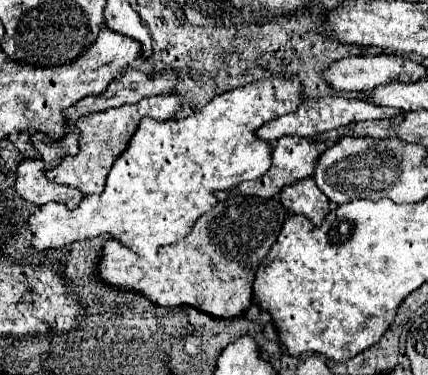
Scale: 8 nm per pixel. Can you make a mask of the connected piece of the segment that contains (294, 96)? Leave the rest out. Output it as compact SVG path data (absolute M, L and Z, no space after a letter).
M263 78L261 82L251 82L249 86L241 86L233 92L229 90L229 94L219 94L209 104L205 104L205 108L189 118L169 118L165 122L157 122L155 118L143 118L137 132L129 140L125 154L121 154L121 158L117 158L117 162L113 164L103 194L85 196L83 202L73 210L69 210L63 202L43 204L41 210L29 218L33 248L61 248L65 244L109 232L131 250L151 258L159 246L185 240L185 234L189 234L193 222L197 222L201 214L207 214L217 204L215 190L233 188L245 180L255 180L269 170L273 148L265 140L257 138L255 132L265 122L297 110L301 102L303 94L301 82L297 82L297 78Z

